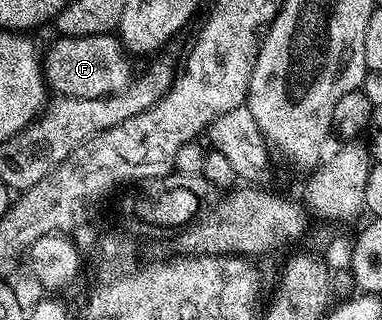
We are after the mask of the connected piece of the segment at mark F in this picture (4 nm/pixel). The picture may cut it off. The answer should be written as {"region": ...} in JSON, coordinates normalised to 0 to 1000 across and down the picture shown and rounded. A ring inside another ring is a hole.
{"region":[[[309,109],[154,113],[144,150],[134,150],[107,188],[107,238],[120,272],[144,284],[147,303],[254,306],[319,291],[338,263],[335,244],[301,238],[301,209],[327,178]]]}

